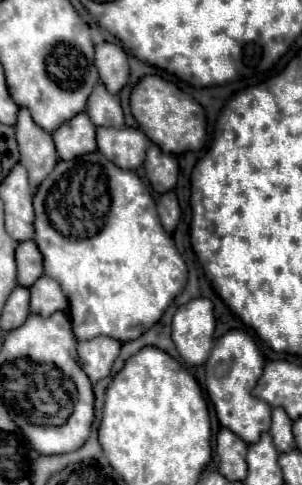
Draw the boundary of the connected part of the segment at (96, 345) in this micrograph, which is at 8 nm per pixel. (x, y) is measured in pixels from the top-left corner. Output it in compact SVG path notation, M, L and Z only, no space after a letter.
M97 336L95 340L77 342L81 366L93 384L111 374L111 368L119 354L119 348L121 348L121 342L111 340L107 336Z

